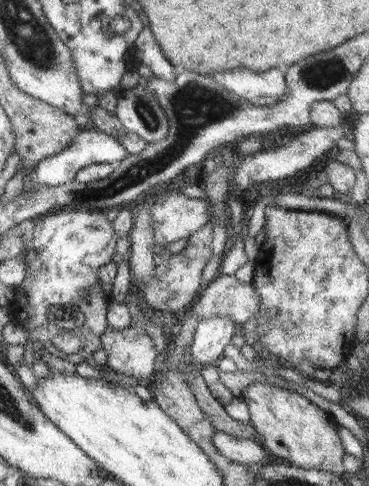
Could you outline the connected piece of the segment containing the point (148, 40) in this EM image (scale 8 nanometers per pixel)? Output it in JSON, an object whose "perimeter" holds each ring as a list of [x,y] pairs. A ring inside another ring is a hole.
{"perimeter":[[[146,25],[135,40],[136,60],[147,65],[155,77],[173,81],[179,69],[165,58],[150,28]]]}

